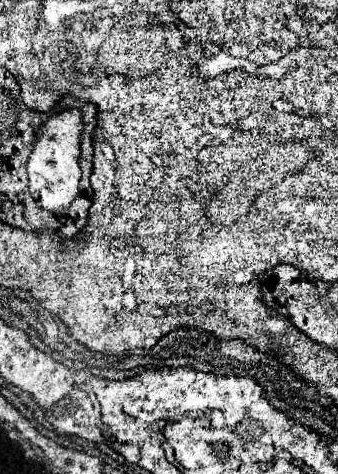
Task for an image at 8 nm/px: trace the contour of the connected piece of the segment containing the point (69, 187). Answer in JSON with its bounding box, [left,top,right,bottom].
[28,109,84,211]

